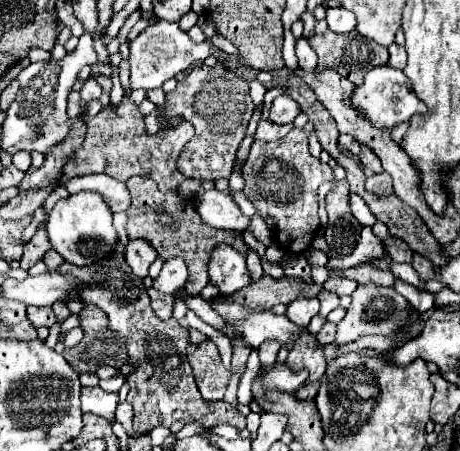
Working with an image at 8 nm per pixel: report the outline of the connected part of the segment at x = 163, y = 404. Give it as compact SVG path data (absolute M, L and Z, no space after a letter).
M111 252L101 262L87 268L71 268L71 264L59 266L61 272L79 276L85 282L81 292L87 304L99 306L109 316L109 328L119 336L121 348L129 354L129 360L139 364L133 374L127 376L129 396L127 402L133 406L133 430L137 434L147 434L155 426L171 426L173 422L199 422L203 426L233 424L237 430L245 428L245 416L229 402L207 402L201 398L195 384L191 366L187 362L185 348L189 344L189 334L179 322L157 320L149 306L149 296L143 282L133 276L121 252Z

